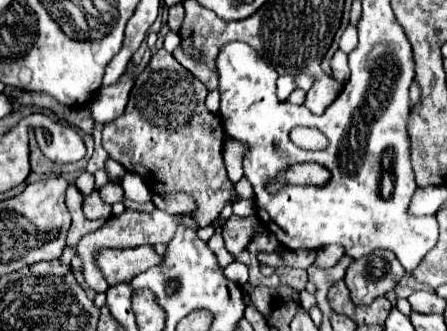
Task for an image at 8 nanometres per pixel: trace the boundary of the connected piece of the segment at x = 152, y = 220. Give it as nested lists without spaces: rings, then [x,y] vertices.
[[[125,210],[121,216],[111,216],[99,230],[85,234],[79,244],[75,246],[77,256],[81,258],[81,272],[85,282],[89,284],[91,290],[95,290],[95,294],[103,294],[107,292],[107,282],[103,280],[99,268],[93,262],[93,252],[99,248],[135,248],[135,246],[143,246],[143,244],[167,244],[174,237],[177,226],[183,224],[191,230],[199,230],[199,224],[191,218],[191,216],[183,216],[183,214],[165,214],[161,210],[153,210],[153,214],[147,212],[133,212],[133,210]]]

